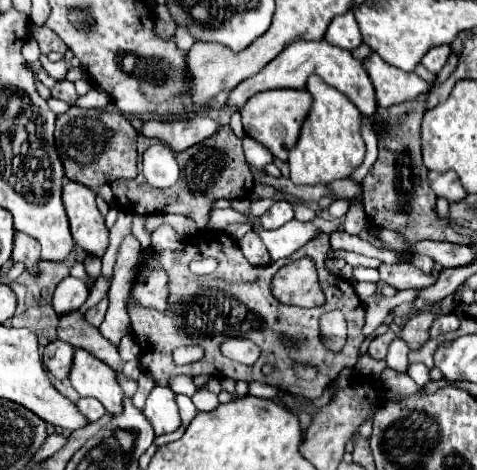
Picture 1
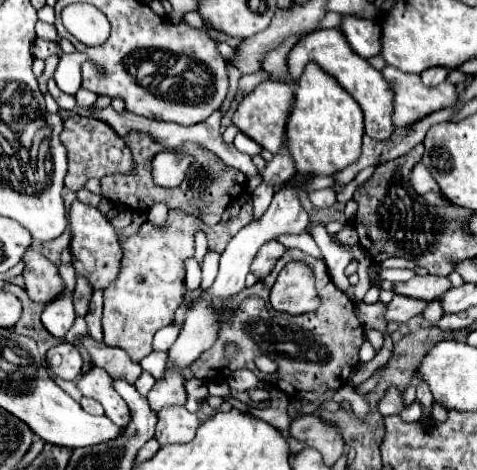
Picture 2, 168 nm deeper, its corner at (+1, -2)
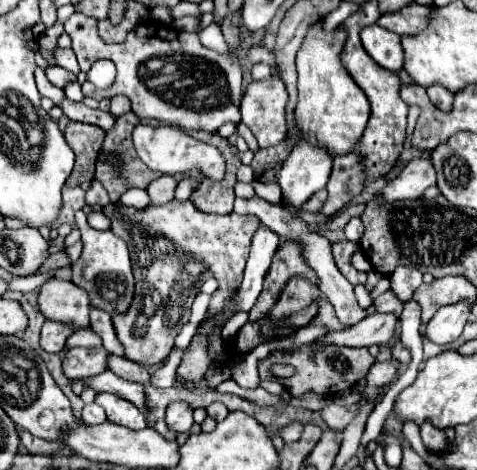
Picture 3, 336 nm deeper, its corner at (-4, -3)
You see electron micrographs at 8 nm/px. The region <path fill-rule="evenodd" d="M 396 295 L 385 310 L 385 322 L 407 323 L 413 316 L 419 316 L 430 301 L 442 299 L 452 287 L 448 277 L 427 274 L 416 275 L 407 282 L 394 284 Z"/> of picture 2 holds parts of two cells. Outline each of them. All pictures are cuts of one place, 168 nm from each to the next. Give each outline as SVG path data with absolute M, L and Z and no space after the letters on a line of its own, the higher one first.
M427 274L427 276L413 276L407 282L399 282L394 286L396 294L409 299L430 302L436 299L441 300L452 284L448 277Z
M396 294L385 310L385 322L396 322L398 325L407 323L413 316L419 316L430 302L409 299Z

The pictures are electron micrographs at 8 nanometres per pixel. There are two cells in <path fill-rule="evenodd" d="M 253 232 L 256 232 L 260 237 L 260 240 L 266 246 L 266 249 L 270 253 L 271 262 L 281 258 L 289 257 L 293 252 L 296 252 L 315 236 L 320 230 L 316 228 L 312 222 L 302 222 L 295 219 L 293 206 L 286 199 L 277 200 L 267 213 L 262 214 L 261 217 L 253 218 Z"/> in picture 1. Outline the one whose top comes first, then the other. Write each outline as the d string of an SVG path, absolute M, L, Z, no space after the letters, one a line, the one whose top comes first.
M286 199L277 200L267 213L261 216L261 227L268 230L277 230L290 220L295 219L293 206Z
M261 217L253 218L253 232L256 232L260 240L270 253L271 262L289 257L315 236L320 230L312 222L302 222L293 219L277 230L266 231L261 227Z

